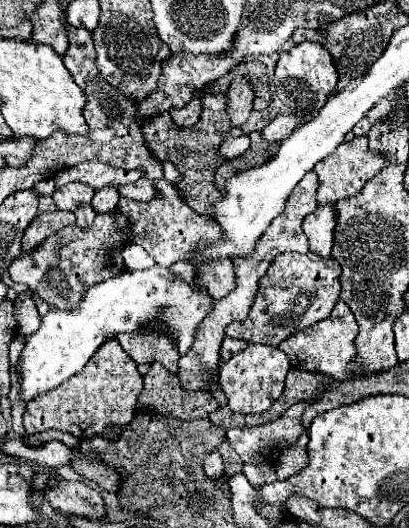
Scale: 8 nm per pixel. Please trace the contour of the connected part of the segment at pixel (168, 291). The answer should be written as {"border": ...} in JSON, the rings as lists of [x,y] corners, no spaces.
{"border":[[[156,265],[146,271],[122,271],[102,283],[92,285],[76,309],[52,309],[42,317],[40,329],[28,337],[18,359],[22,377],[18,397],[22,403],[28,403],[38,395],[52,391],[68,377],[78,373],[106,339],[114,337],[116,333],[132,333],[146,323],[164,327],[176,341],[179,354],[184,355],[194,341],[198,321],[202,321],[210,309],[212,297],[208,295],[206,287],[198,285],[198,289],[192,291],[192,287],[188,287],[180,277],[172,275],[170,269]]]}

